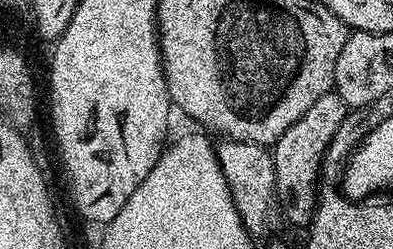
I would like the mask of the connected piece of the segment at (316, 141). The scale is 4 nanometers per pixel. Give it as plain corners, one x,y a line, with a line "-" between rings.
336,90
328,91
319,97
319,101
315,101
315,105
311,105
311,109
307,109
307,113
303,113
303,117
299,117
299,121
295,121
295,125
291,125
291,129
287,129
287,133
283,133
283,137
272,144
277,206
283,219
285,215
287,222
294,223
301,229
308,228
317,212
325,154
339,125
343,125
346,114
343,97
339,97

